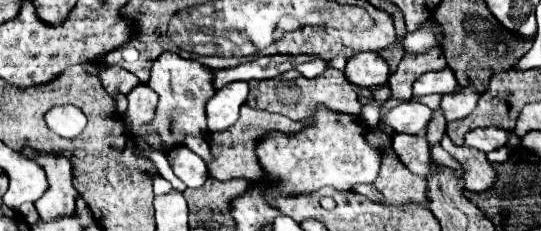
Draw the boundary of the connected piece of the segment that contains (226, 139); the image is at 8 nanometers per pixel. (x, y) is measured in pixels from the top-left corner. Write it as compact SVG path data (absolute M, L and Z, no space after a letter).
M248 105L242 107L240 111L240 119L236 121L236 125L232 125L232 129L220 131L220 133L208 133L206 141L212 147L212 153L216 157L216 161L212 165L208 165L208 173L220 181L230 181L236 177L248 179L248 181L258 181L264 179L264 171L260 169L256 155L254 155L254 147L256 147L256 139L260 139L260 135L264 135L270 129L278 129L284 133L294 133L300 131L300 127L304 125L304 121L292 121L280 113L268 113L268 111L258 111L258 109L250 109Z

